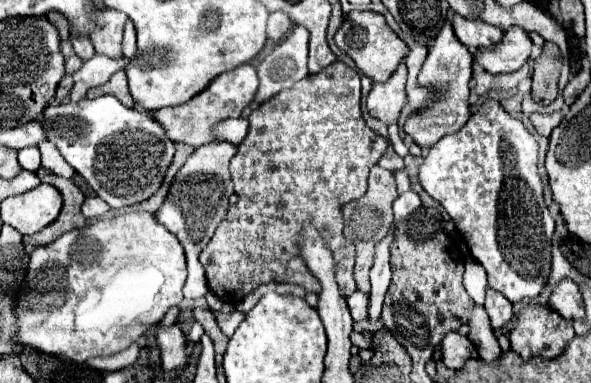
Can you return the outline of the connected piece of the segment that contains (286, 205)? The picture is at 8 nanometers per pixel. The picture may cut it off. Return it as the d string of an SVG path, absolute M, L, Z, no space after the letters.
M336 60L322 72L308 74L292 88L282 90L266 100L260 110L254 110L248 116L248 120L248 136L238 146L236 156L230 160L230 176L238 202L236 206L228 208L226 218L220 222L212 240L200 254L200 262L206 268L220 272L222 302L238 304L246 294L266 282L298 284L310 292L320 290L320 284L308 272L306 264L300 262L300 256L296 252L296 236L302 228L302 222L312 222L314 226L318 226L328 248L336 256L338 268L348 268L348 292L354 292L354 248L352 242L342 236L342 206L366 192L370 166L378 162L388 146L388 140L380 138L372 128L368 128L362 118L358 72Z

